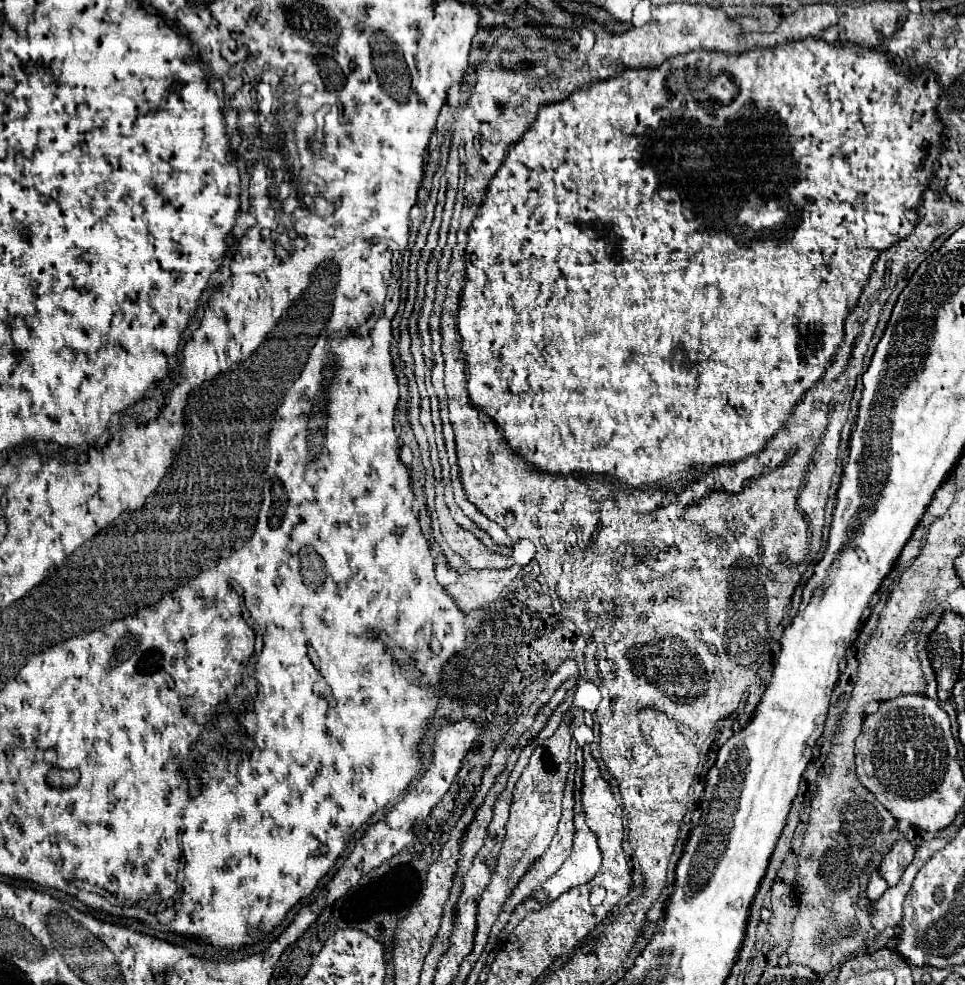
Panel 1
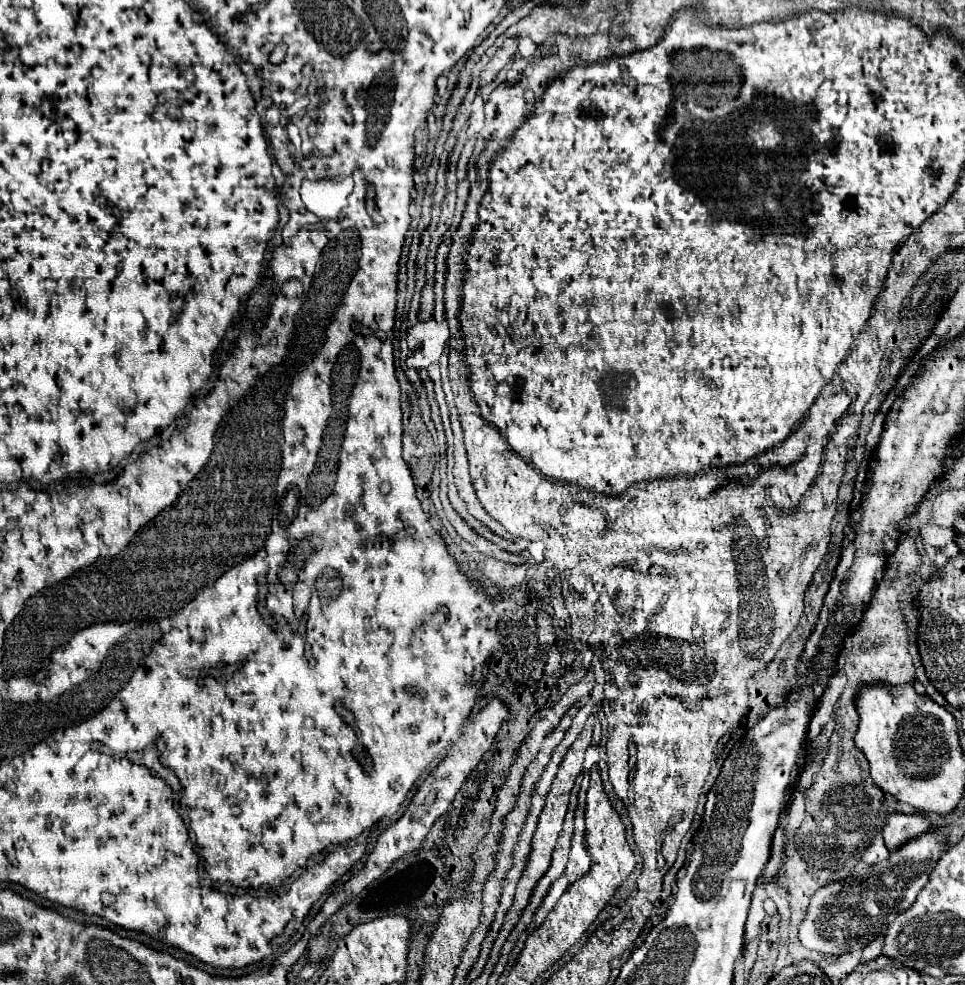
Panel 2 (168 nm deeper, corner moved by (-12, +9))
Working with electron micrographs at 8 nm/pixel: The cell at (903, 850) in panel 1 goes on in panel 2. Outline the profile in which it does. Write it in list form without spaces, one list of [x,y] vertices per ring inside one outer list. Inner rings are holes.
[[[893,813],[887,817],[883,827],[885,845],[889,851],[899,851],[909,839],[929,831],[929,821],[923,815],[901,815]]]

